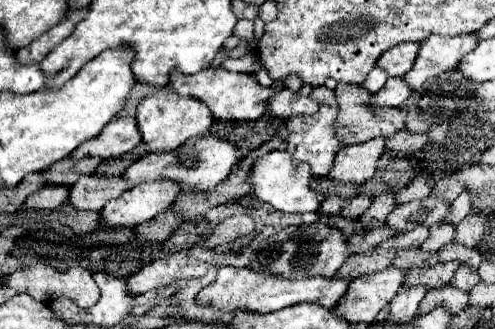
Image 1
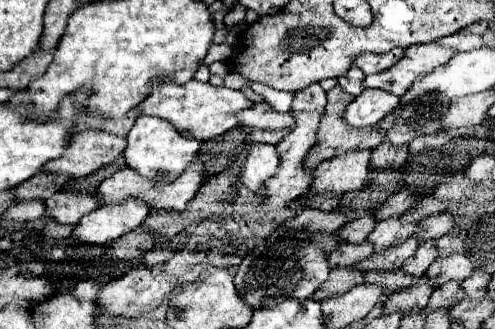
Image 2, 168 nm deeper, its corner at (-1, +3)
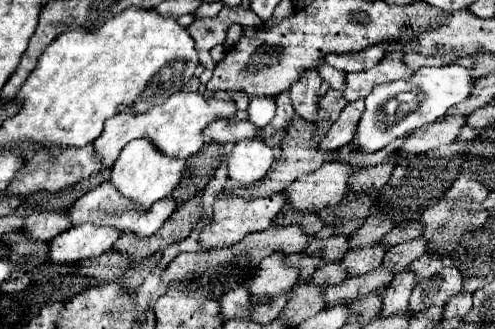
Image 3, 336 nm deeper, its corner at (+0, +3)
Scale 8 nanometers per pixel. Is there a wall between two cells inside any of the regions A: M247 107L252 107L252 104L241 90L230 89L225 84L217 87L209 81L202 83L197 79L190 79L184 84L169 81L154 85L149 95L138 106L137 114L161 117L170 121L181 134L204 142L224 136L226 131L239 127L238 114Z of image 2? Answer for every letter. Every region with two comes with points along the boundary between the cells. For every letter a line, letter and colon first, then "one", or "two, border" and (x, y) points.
A: one

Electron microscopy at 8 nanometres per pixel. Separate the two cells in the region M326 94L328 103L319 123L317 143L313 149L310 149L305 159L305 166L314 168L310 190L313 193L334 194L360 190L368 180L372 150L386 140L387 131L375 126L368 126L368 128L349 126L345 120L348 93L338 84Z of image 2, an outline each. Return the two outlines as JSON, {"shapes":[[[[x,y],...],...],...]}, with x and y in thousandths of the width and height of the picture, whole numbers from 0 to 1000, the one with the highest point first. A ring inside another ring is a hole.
{"shapes":[[[[685,255],[659,286],[663,313],[657,328],[657,347],[651,350],[644,374],[640,435],[632,453],[626,453],[624,471],[616,483],[616,505],[626,511],[638,511],[648,489],[673,483],[673,477],[687,477],[687,471],[711,462],[711,456],[760,453],[782,419],[782,398],[778,392],[766,392],[766,386],[743,383],[743,389],[715,389],[713,383],[705,383],[697,365],[697,334],[703,325],[703,283]]],[[[729,453],[648,489],[634,511],[626,578],[697,590],[727,578],[747,523],[752,456]]]]}

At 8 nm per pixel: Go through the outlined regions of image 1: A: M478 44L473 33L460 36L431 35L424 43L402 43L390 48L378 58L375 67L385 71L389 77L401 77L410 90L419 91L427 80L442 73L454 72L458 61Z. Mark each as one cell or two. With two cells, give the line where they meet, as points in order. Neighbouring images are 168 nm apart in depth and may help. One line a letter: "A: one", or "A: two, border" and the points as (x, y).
A: two, border (421, 43), (411, 67), (400, 76)

